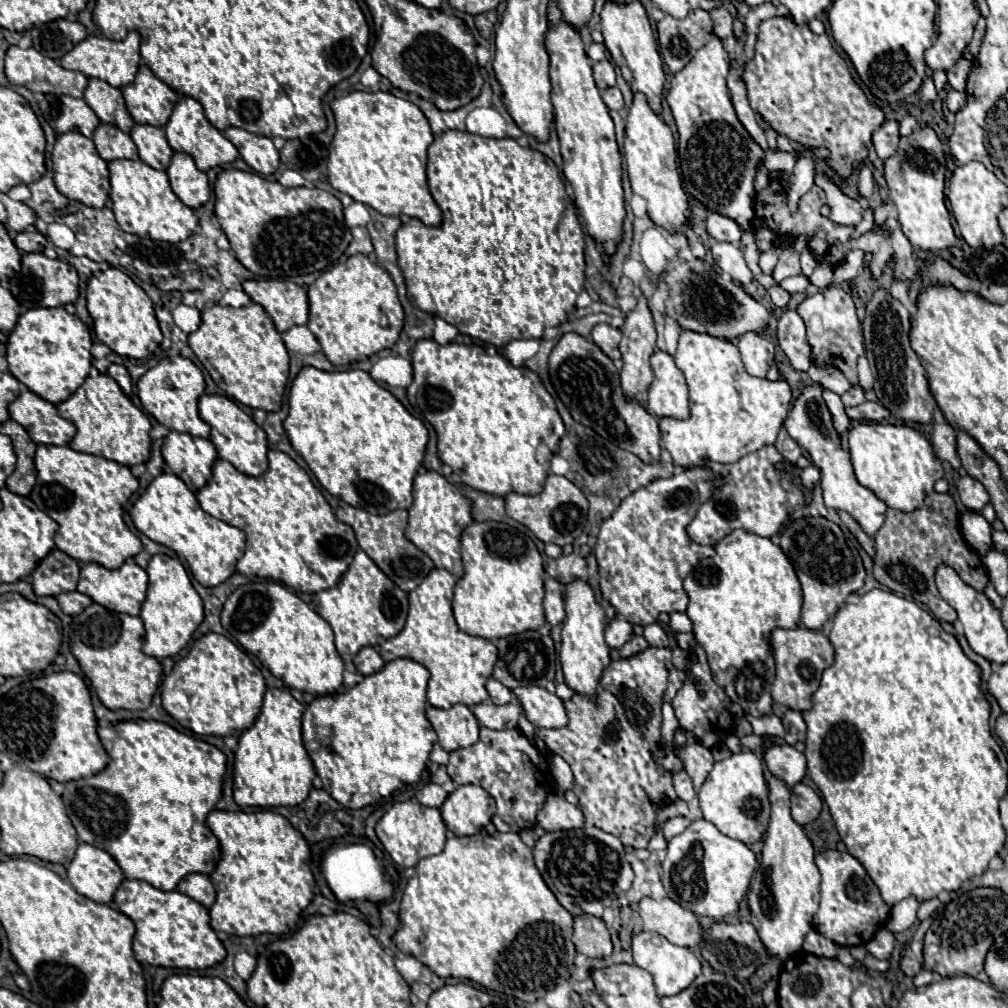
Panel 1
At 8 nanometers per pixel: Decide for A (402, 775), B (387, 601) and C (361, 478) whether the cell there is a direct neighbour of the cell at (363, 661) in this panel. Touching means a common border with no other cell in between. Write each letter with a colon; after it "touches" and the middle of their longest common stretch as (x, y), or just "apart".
A: touches (376, 671)
B: touches (364, 647)
C: apart

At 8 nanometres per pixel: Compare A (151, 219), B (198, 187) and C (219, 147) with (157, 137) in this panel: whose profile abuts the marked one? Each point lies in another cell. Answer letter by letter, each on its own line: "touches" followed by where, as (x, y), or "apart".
A: touches (150, 165)
B: touches (170, 161)
C: touches (167, 139)

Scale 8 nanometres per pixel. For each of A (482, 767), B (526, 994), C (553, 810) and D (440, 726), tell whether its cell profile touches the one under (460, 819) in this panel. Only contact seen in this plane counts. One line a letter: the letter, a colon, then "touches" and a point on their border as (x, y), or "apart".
A: touches (487, 793)
B: touches (465, 835)
C: apart
D: apart

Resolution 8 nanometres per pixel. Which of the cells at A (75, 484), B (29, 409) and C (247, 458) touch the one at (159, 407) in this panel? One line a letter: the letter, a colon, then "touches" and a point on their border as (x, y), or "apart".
A: apart
B: apart
C: touches (201, 417)

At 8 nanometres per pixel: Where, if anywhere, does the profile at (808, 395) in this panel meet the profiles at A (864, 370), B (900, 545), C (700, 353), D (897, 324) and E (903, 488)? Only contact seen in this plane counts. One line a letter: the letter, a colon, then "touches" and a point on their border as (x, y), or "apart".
A: apart
B: touches (883, 522)
C: touches (788, 413)
D: apart
E: touches (864, 485)

